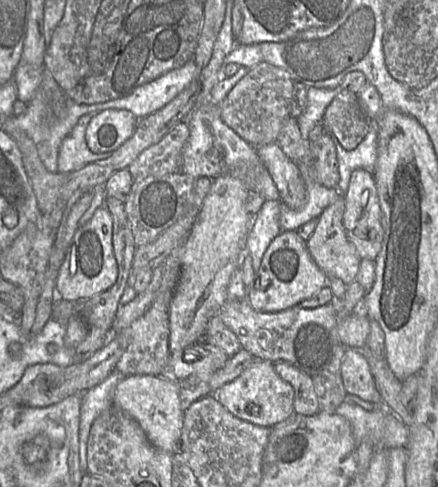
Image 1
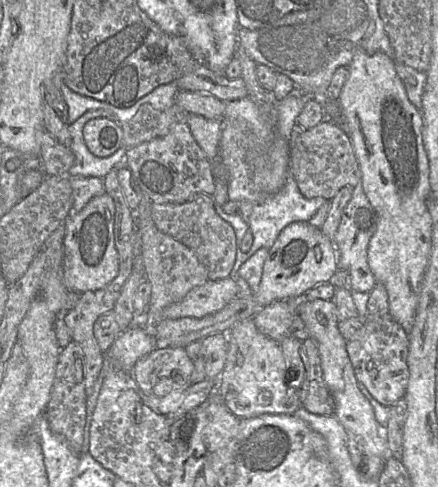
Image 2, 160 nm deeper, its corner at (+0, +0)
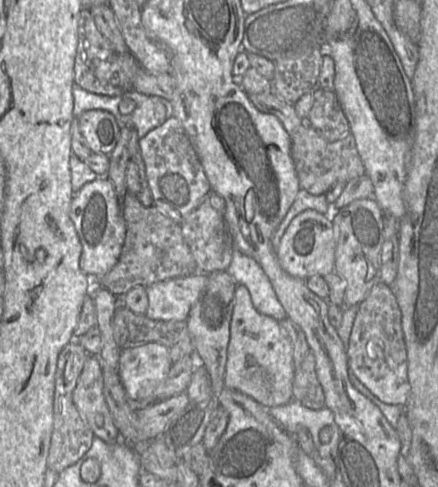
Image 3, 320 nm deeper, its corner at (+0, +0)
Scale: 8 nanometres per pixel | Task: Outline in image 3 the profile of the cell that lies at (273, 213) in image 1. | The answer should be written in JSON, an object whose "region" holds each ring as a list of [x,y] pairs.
{"region":[[[234,249],[232,260],[226,272],[237,285],[244,285],[250,293],[255,309],[277,321],[287,318],[287,313],[279,301],[268,276],[251,257]]]}

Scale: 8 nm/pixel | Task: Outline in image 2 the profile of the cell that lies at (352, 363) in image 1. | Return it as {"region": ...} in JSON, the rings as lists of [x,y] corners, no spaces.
{"region":[[[389,313],[368,315],[363,321],[357,333],[346,341],[347,353],[358,383],[365,387],[375,401],[391,410],[406,394],[409,378],[408,334]]]}

